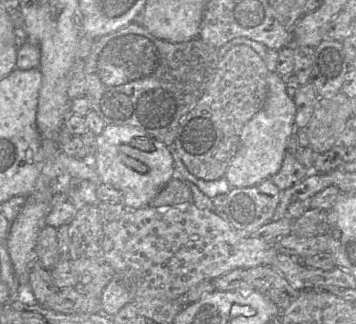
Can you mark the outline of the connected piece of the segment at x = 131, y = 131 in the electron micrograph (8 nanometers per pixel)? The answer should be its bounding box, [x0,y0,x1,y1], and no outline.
[94,124,175,209]

